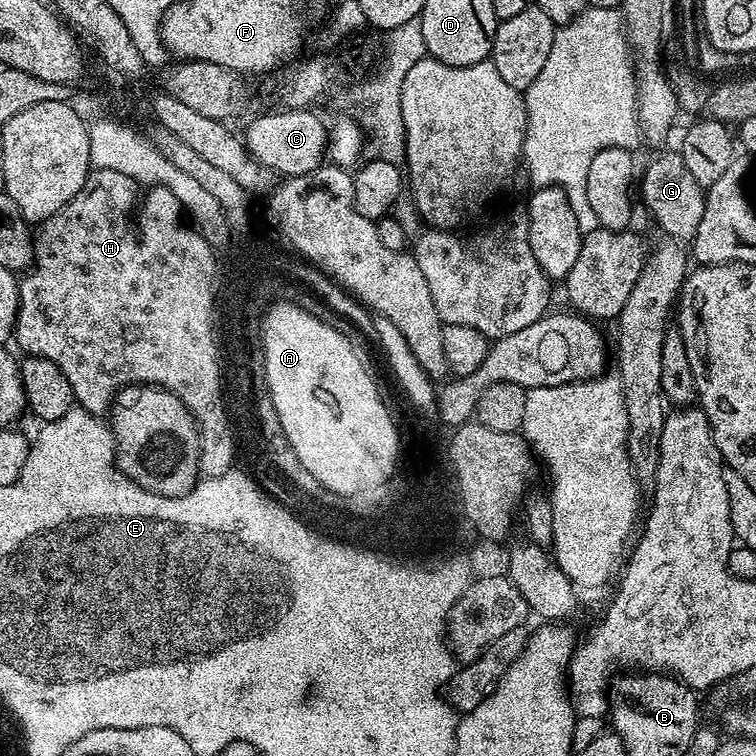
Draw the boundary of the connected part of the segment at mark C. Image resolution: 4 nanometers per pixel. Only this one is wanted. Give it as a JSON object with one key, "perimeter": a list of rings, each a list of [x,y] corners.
{"perimeter":[[[289,108],[260,116],[248,124],[242,139],[248,152],[261,164],[275,169],[281,177],[310,174],[325,163],[329,125],[315,116],[312,108]]]}

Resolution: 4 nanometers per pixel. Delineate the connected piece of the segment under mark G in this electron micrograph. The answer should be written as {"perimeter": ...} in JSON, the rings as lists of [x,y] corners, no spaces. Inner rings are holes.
{"perimeter":[[[679,151],[664,152],[652,165],[648,168],[648,173],[643,173],[642,184],[644,180],[644,204],[652,211],[652,216],[656,219],[656,224],[661,228],[665,237],[671,238],[677,242],[691,241],[698,230],[698,222],[702,222],[702,214],[704,213],[704,201],[706,199],[705,189],[694,178],[694,174],[690,174],[690,170],[686,170],[686,162]]]}

